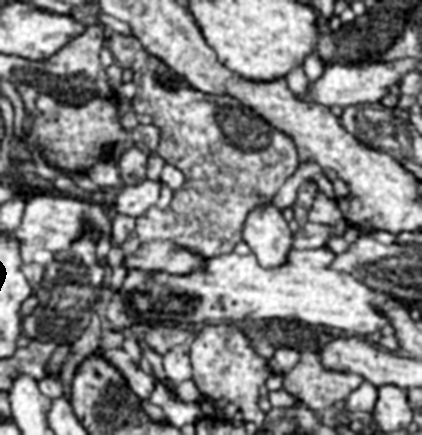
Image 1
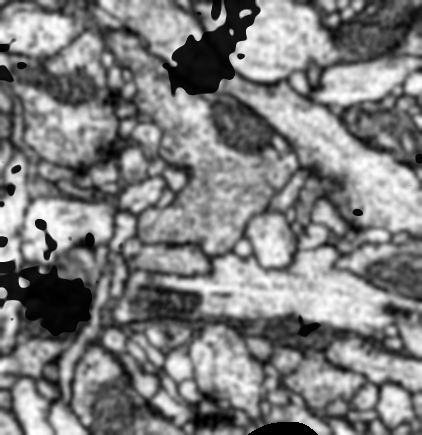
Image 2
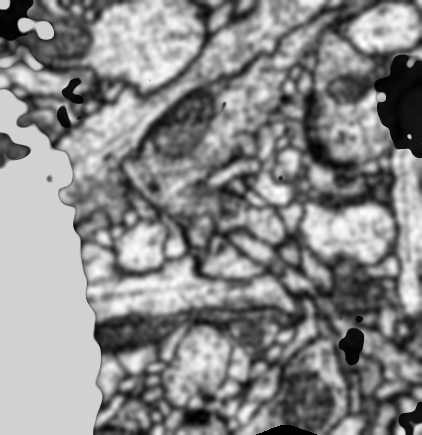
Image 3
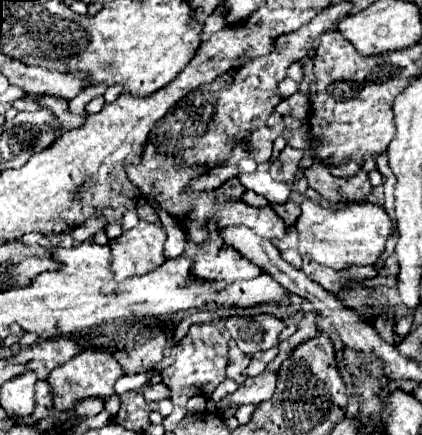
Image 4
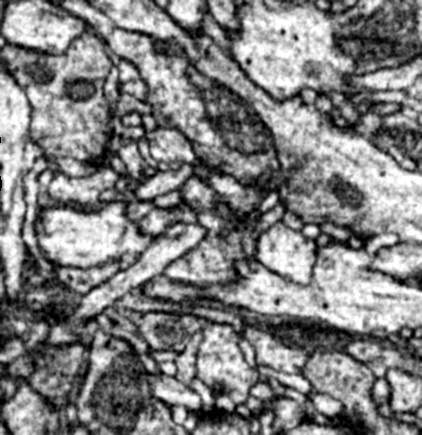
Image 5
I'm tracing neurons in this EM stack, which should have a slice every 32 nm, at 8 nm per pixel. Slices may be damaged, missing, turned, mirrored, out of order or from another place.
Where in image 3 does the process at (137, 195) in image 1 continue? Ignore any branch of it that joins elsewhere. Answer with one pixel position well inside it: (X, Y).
(276, 194)

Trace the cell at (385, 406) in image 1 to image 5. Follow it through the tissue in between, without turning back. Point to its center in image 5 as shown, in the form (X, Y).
(408, 393)

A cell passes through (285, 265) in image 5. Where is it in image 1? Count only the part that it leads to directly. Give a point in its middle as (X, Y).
(267, 233)

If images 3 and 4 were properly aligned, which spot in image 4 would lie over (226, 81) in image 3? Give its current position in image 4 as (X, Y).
(226, 81)

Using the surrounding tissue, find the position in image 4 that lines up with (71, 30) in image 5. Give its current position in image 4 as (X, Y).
(350, 30)

